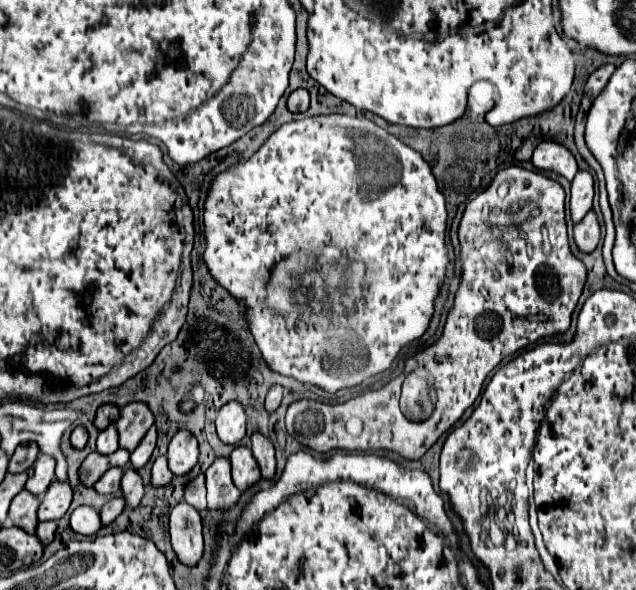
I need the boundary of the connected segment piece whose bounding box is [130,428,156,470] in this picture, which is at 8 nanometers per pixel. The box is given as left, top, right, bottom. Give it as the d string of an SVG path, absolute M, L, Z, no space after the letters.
M150 428L150 430L146 432L142 444L130 454L130 464L132 464L136 470L140 470L140 468L150 460L154 446L156 446L156 428Z

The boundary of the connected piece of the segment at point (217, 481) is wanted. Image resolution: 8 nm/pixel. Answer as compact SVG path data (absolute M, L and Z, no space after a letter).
M216 458L214 464L206 470L206 488L208 488L208 510L230 510L238 498L240 490L230 478L230 460Z

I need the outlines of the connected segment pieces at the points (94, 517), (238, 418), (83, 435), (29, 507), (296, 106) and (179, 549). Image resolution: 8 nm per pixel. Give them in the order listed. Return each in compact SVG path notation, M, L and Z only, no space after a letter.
M78 506L70 516L70 528L78 534L84 534L84 536L96 534L102 528L98 510L92 506Z
M228 402L216 418L218 438L224 444L238 444L246 436L246 414L238 402Z
M76 426L76 428L72 430L72 434L70 434L70 444L72 444L72 448L82 450L82 448L86 446L86 442L88 442L88 432L86 432L86 428Z
M28 490L18 492L10 504L10 512L8 512L10 522L14 526L22 528L24 532L32 534L36 530L36 524L38 524L38 518L36 518L38 504L40 504L40 500L34 494L30 494Z
M294 90L292 94L290 94L290 98L288 98L288 110L290 112L306 112L308 110L308 102L310 102L310 98L308 98L308 90Z
M180 502L170 514L170 538L176 558L184 566L196 566L202 558L202 522L196 508Z

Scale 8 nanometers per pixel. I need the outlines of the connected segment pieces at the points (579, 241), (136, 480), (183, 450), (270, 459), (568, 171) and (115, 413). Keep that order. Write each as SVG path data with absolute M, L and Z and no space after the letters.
M588 212L588 216L584 216L584 220L574 226L574 242L580 248L580 252L590 254L596 248L598 240L600 240L600 224L596 220L596 214Z
M134 468L124 470L120 488L122 488L122 498L126 502L126 508L136 508L144 496L144 484Z
M180 430L168 446L168 468L174 476L188 474L198 462L198 442L188 430Z
M256 432L256 434L252 434L252 452L254 452L254 458L260 466L262 478L270 480L276 474L276 458L274 458L272 442Z
M542 142L540 146L536 146L532 164L540 170L556 172L556 174L564 176L568 182L578 172L578 164L576 164L574 156L568 152L568 148L564 148L562 144L554 144L554 142Z
M104 404L104 406L100 406L98 412L96 412L94 426L96 426L98 430L104 430L104 428L108 428L110 424L114 424L114 422L118 420L118 416L120 416L120 410L118 410L114 404Z

